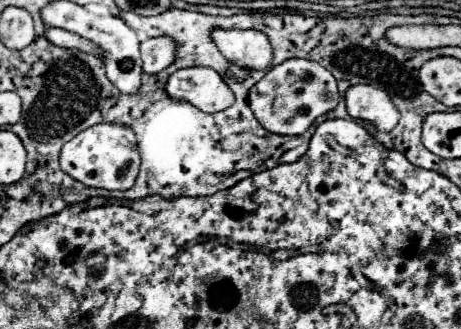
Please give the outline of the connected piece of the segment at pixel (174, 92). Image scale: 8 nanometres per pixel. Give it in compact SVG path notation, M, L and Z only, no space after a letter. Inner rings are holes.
M209 67L179 69L169 77L167 93L173 99L185 99L205 113L217 113L235 103L233 91L223 77Z

